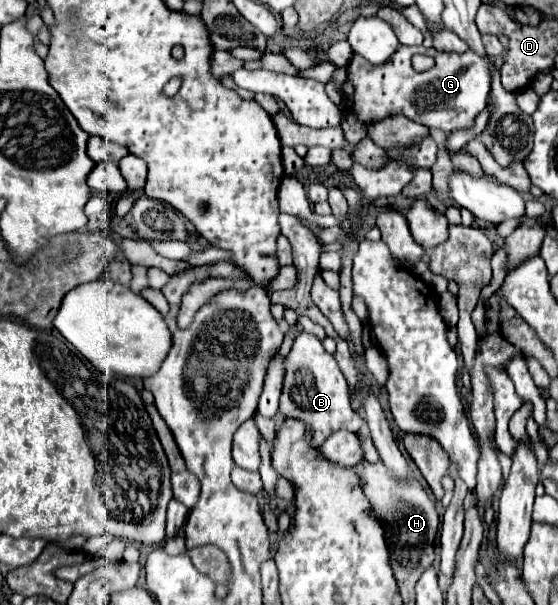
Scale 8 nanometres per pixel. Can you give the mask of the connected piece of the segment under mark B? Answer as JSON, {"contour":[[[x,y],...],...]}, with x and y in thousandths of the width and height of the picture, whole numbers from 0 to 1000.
{"contour":[[[539,549],[525,569],[522,585],[511,595],[511,625],[500,684],[514,694],[539,694],[557,711],[557,737],[572,740],[582,724],[597,714],[622,711],[643,714],[651,694],[643,684],[629,678],[625,668],[625,638],[618,621],[611,618],[600,592],[582,582],[575,562],[565,552]]]}

